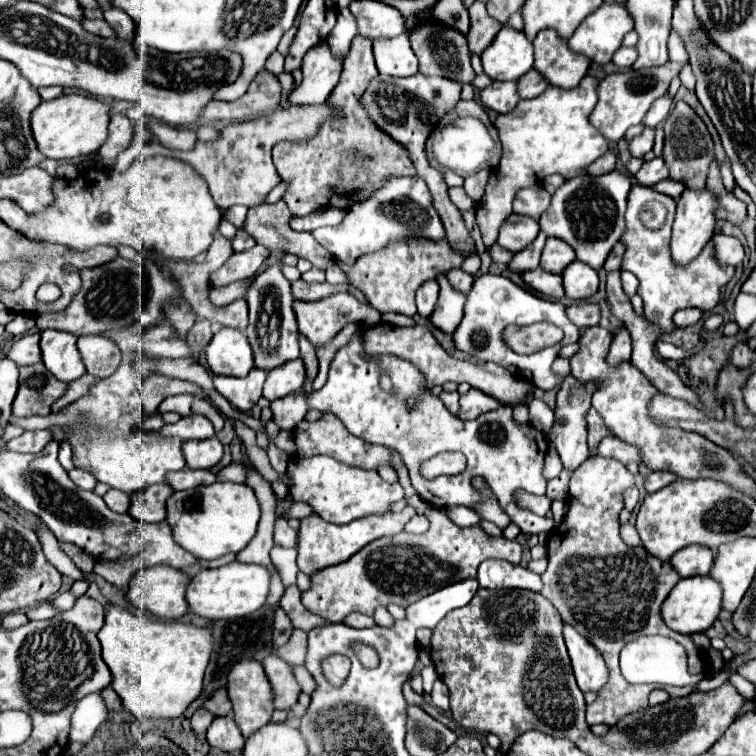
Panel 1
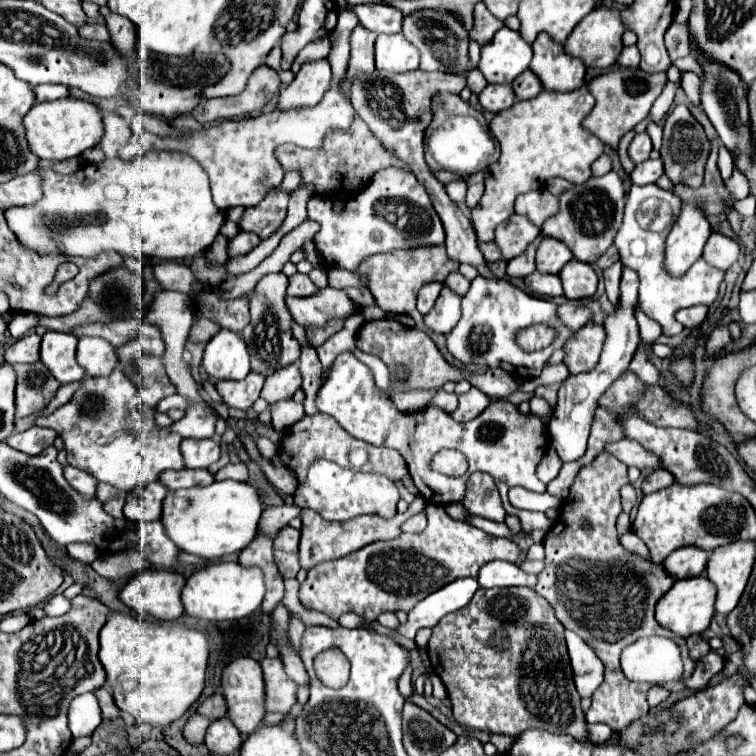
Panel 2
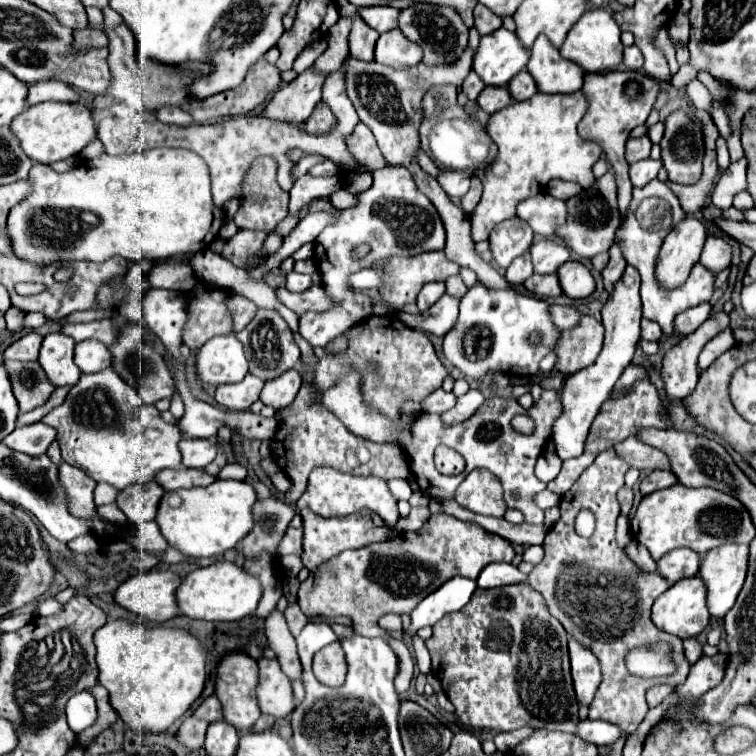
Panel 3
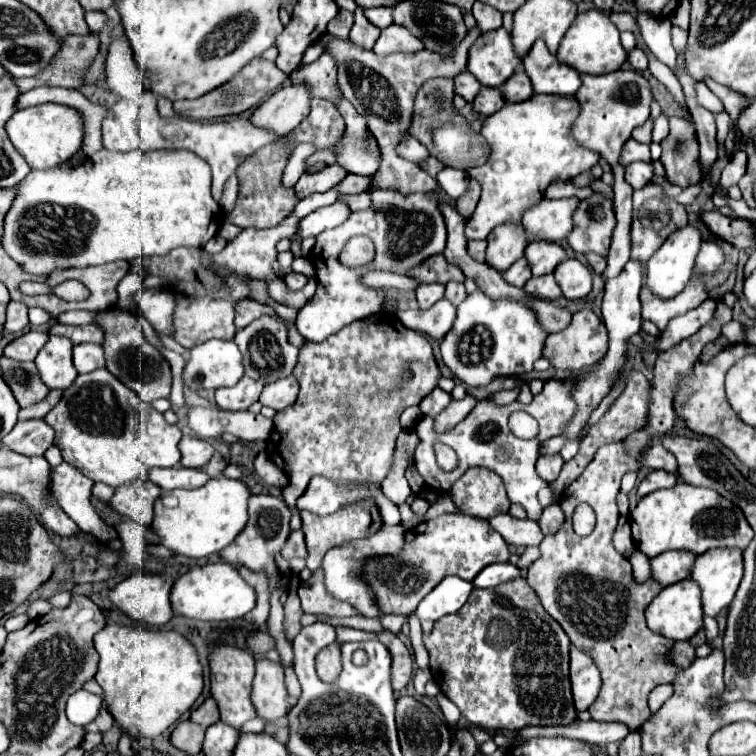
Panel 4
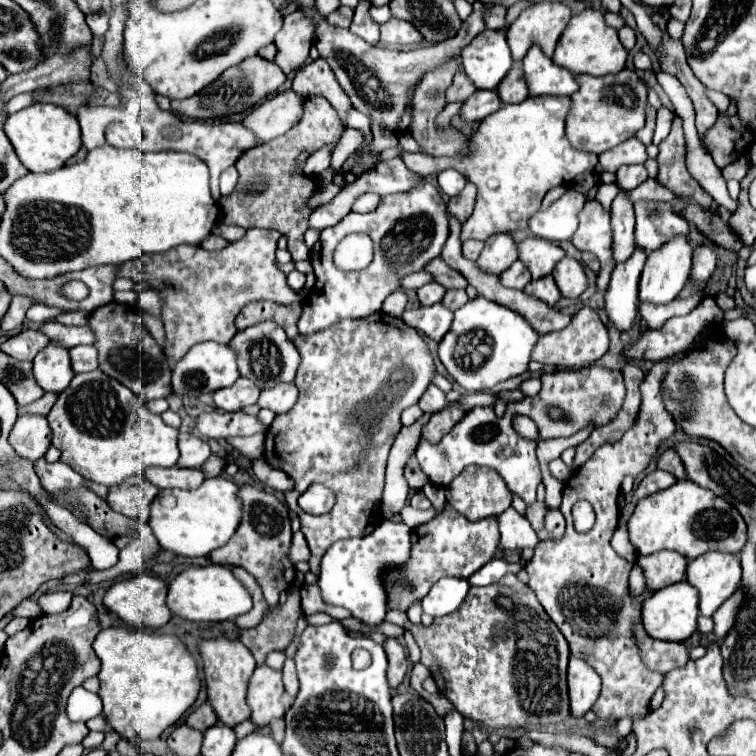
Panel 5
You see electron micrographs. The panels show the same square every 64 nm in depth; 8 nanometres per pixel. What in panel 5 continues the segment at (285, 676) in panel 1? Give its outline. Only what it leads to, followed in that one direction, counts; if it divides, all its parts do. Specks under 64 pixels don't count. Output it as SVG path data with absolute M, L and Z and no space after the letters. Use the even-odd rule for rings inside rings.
M258 666L248 682L248 706L252 710L250 720L262 728L272 718L282 718L286 708L282 704L282 672L272 670L270 666Z

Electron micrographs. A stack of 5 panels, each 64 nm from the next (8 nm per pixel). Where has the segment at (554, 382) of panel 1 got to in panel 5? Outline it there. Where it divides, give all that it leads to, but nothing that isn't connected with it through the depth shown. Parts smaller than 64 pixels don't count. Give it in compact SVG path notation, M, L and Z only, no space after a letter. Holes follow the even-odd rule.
M478 296L454 312L452 326L438 344L438 358L464 390L482 392L494 388L498 382L524 374L536 340L538 334L520 314Z

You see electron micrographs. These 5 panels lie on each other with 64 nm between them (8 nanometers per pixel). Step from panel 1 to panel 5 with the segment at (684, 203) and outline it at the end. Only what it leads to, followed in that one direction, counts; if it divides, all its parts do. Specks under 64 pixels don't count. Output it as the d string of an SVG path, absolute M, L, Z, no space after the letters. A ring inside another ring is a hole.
M680 236L672 238L662 248L652 250L648 254L644 270L640 274L640 288L638 288L640 302L650 302L650 304L672 302L680 294L680 290L684 288L684 284L688 280L688 274L692 268L692 252L694 252L694 246L692 246L690 238L680 238Z

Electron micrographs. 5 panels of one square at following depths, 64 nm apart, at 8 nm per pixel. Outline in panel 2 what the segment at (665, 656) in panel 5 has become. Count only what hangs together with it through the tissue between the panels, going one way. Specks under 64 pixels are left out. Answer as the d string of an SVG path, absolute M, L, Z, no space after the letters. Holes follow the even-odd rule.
M698 634L686 638L686 642L688 642L688 648L690 648L690 658L692 660L700 660L706 652L710 652L708 642L702 636L698 636Z

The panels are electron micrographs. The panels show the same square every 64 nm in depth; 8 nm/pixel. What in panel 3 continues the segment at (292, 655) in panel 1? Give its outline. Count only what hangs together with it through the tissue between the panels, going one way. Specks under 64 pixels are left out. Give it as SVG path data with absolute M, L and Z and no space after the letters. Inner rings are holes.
M296 602L288 604L288 608L286 608L286 622L288 622L288 628L290 628L292 636L298 636L300 630L306 626L306 616L304 616L304 612L302 612Z

